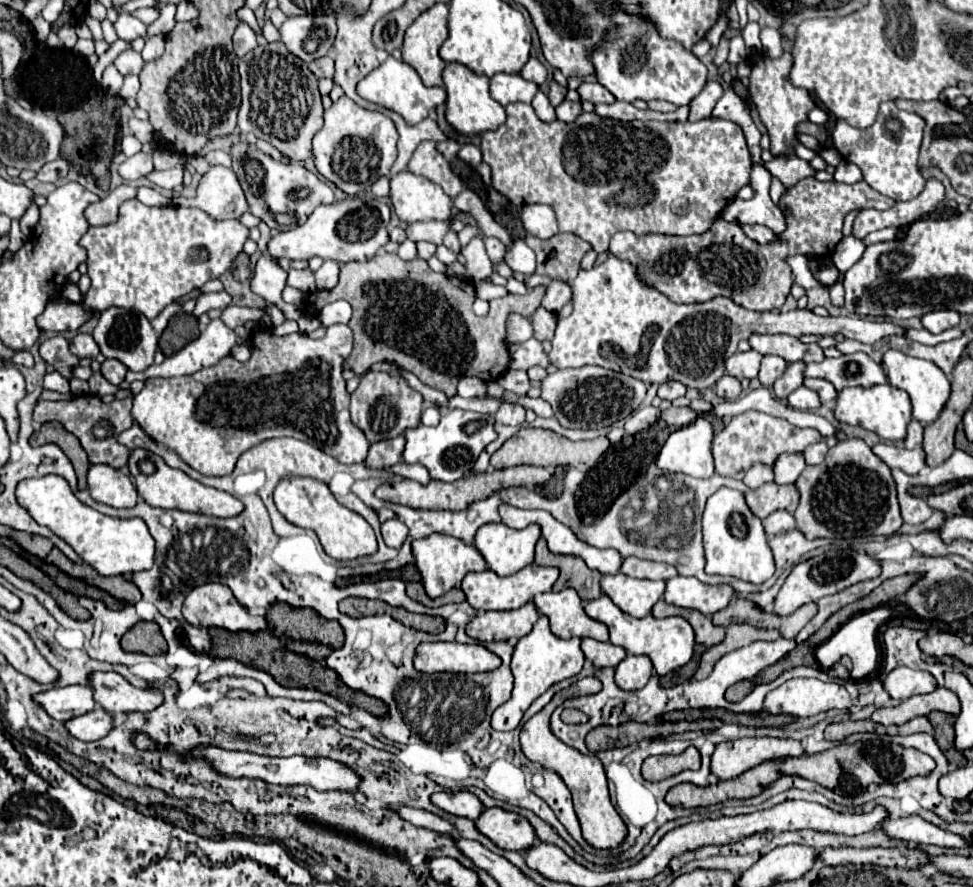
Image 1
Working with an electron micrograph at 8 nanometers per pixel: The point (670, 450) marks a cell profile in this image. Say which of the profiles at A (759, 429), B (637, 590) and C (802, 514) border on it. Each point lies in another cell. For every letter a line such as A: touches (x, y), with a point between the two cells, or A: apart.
A: touches (712, 452)
B: apart
C: apart

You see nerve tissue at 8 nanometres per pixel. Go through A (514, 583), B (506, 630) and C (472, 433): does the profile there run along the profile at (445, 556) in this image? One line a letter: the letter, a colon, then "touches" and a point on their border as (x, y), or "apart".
A: touches (470, 572)
B: apart
C: apart

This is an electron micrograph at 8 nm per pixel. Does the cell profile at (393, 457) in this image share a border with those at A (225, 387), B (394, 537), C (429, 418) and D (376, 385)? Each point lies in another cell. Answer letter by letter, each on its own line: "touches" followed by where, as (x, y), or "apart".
A: touches (367, 452)
B: apart
C: apart
D: touches (386, 439)

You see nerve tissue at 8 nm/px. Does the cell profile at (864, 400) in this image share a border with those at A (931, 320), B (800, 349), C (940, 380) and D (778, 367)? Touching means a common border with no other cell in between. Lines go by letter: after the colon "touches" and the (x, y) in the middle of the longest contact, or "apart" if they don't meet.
A: apart
B: apart
C: touches (906, 393)
D: apart

